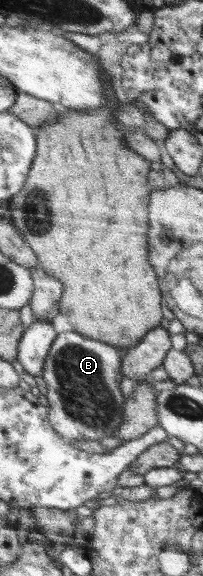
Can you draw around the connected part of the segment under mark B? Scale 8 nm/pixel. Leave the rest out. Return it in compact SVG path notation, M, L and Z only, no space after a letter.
M70 331L59 335L46 363L44 380L51 423L56 432L72 444L84 440L114 437L124 424L127 397L122 391L126 352L104 341Z

